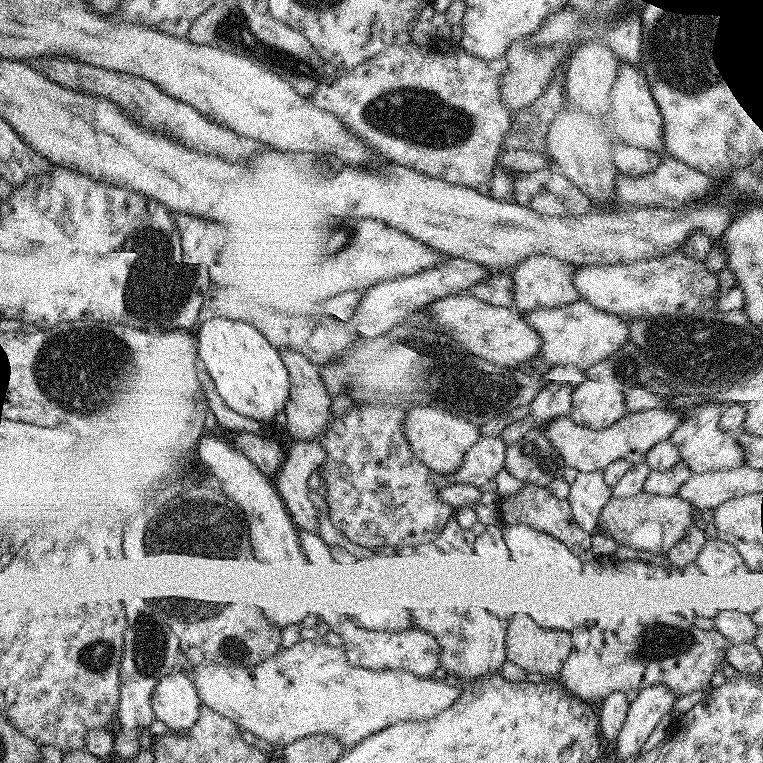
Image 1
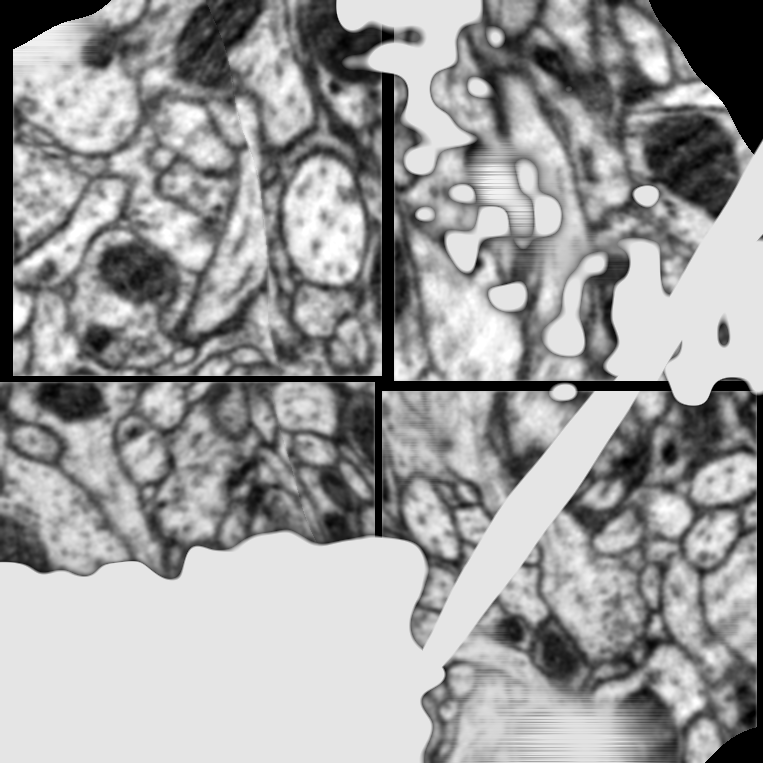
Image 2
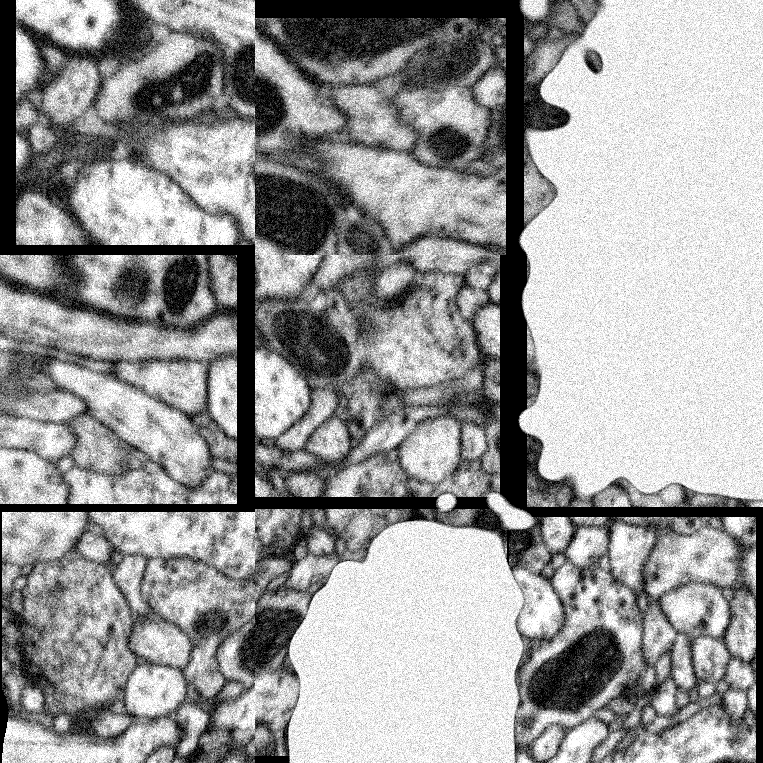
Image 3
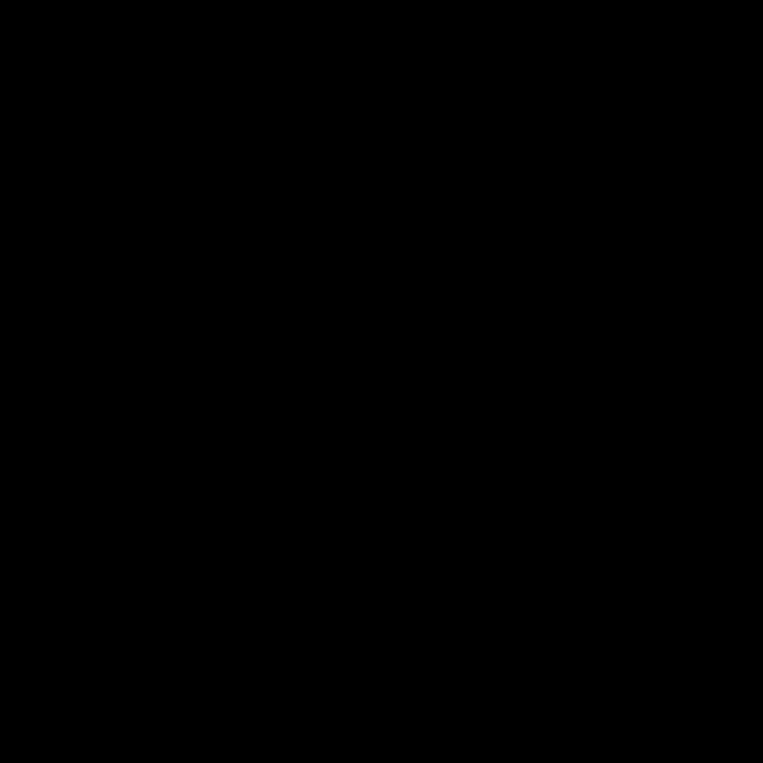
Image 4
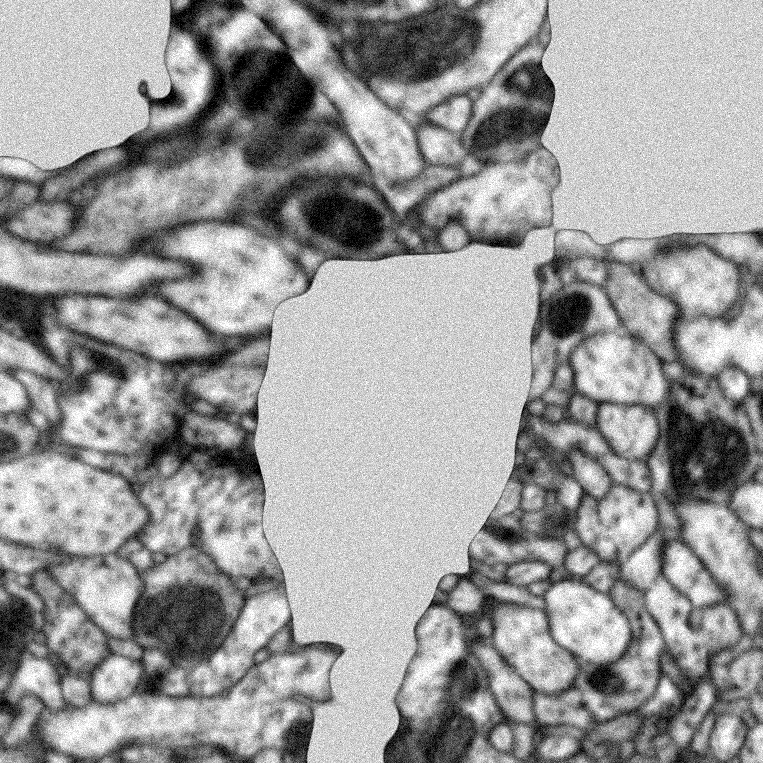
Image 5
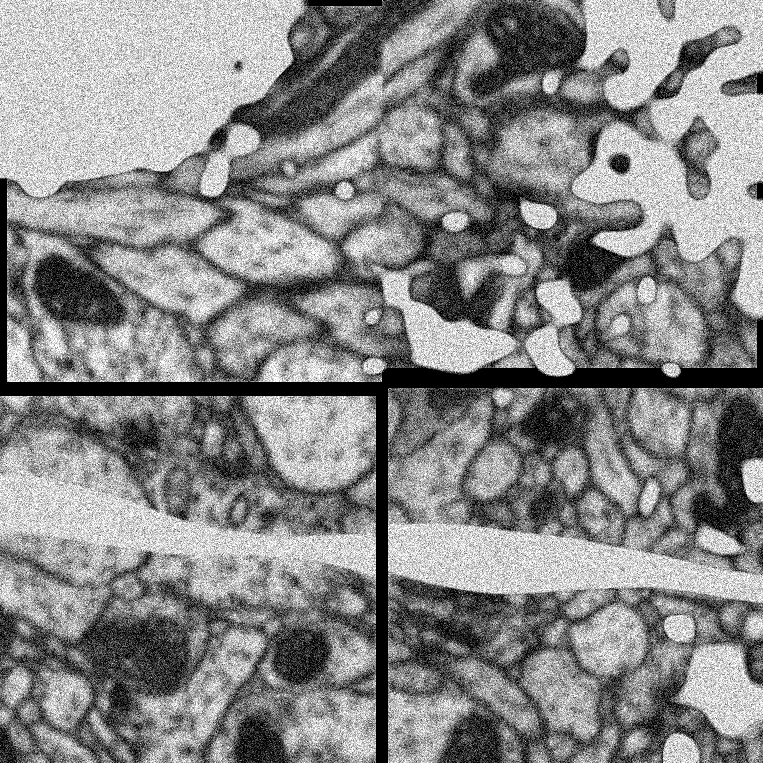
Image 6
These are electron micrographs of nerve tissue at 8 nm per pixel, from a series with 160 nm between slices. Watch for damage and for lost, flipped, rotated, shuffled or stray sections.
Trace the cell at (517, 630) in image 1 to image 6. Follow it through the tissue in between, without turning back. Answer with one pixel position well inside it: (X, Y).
(570, 698)

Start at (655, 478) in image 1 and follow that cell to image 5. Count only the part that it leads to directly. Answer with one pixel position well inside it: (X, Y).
(689, 644)

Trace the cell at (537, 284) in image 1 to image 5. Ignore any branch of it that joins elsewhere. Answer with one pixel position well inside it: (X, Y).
(564, 320)

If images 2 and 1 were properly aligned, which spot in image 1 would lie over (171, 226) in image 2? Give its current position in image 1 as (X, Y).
(180, 485)

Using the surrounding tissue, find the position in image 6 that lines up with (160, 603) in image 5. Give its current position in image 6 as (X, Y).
(135, 633)

